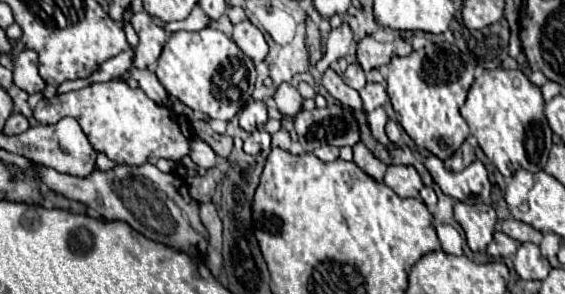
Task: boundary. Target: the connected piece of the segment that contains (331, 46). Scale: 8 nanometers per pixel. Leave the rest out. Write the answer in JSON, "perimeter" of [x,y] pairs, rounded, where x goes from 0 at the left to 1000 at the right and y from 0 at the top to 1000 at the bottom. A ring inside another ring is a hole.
{"perimeter":[[[604,78],[604,92],[596,92],[582,112],[582,133],[575,146],[575,194],[572,201],[579,201],[579,214],[589,214],[589,207],[611,194],[618,180],[621,139],[625,139],[621,92],[614,78]]]}

